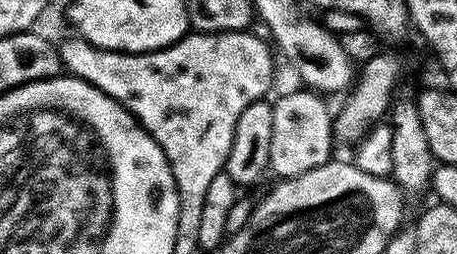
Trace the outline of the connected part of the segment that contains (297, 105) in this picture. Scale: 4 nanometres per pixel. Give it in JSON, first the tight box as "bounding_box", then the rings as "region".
{"bounding_box":[269,89,336,180],"region":[[[290,89],[279,94],[279,99],[272,103],[274,112],[269,170],[275,171],[279,180],[300,177],[300,173],[308,173],[308,169],[331,162],[330,150],[336,147],[332,107],[330,111],[321,94],[310,89],[301,90]]]}

